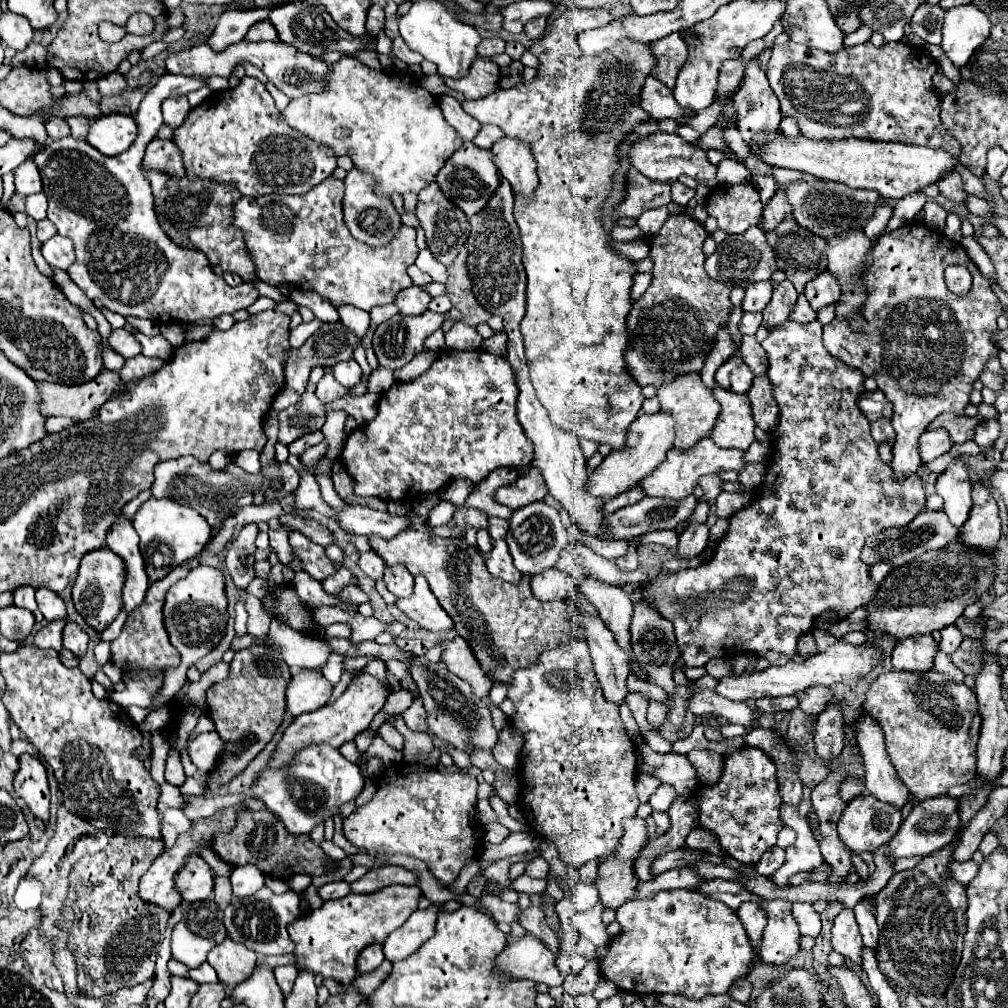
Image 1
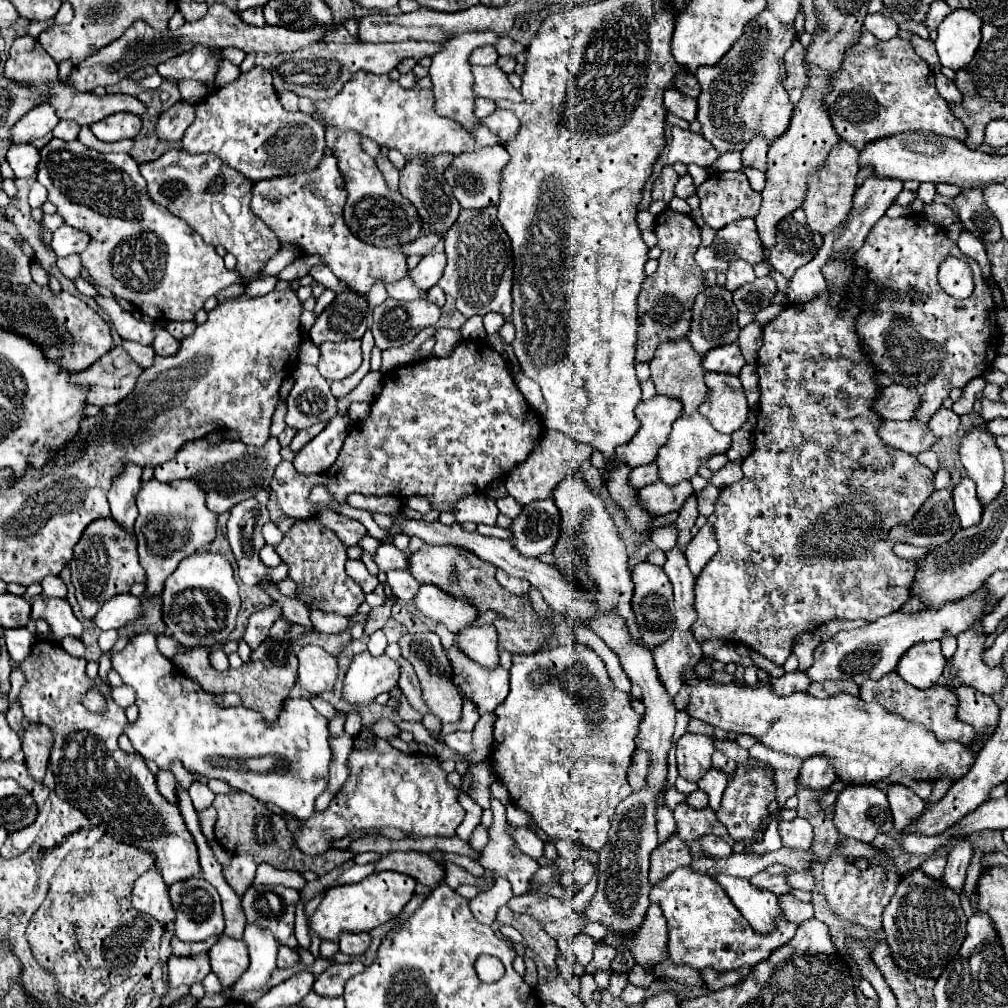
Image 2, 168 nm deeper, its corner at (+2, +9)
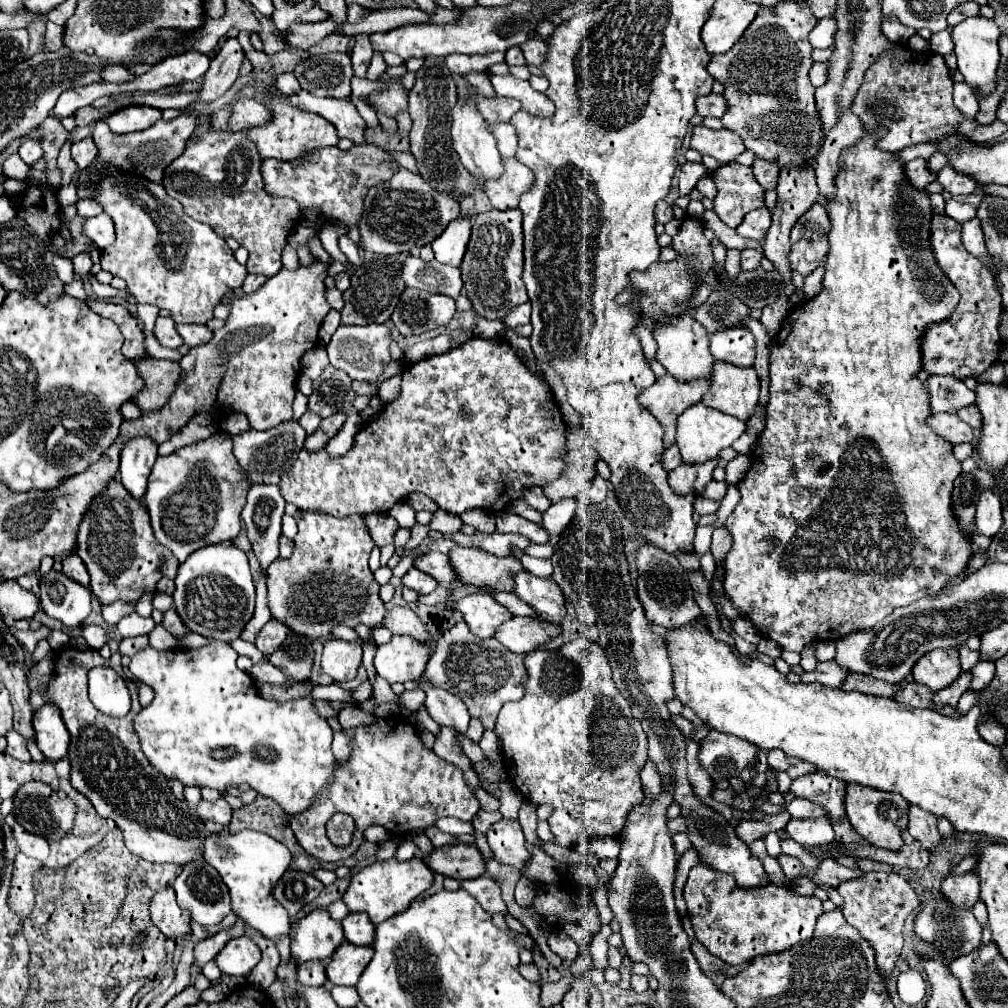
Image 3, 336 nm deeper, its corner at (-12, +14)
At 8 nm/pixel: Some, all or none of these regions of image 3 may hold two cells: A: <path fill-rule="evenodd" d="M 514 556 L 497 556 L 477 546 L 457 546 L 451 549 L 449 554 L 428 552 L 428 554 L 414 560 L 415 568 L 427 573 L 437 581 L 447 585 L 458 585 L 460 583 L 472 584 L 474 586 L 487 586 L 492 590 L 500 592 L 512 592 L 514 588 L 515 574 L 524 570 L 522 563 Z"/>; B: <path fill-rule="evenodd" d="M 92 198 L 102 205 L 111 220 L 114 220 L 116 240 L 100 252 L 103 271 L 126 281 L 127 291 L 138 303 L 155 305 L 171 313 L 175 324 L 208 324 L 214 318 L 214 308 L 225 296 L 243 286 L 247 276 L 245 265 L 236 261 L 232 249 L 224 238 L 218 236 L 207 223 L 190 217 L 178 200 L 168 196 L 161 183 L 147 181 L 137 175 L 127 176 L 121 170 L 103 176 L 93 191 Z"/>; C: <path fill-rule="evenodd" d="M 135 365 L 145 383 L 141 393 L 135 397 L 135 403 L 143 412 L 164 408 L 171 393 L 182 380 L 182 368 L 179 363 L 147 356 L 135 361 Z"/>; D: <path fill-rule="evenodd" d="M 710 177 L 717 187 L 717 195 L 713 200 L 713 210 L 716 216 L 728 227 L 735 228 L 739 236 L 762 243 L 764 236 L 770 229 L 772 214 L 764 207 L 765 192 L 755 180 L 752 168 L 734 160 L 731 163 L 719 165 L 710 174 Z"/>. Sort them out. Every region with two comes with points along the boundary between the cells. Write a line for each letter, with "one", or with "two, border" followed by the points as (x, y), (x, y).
A: two, border (449, 554), (450, 565), (460, 582)
B: one
C: one
D: two, border (763, 207), (750, 210), (735, 228)

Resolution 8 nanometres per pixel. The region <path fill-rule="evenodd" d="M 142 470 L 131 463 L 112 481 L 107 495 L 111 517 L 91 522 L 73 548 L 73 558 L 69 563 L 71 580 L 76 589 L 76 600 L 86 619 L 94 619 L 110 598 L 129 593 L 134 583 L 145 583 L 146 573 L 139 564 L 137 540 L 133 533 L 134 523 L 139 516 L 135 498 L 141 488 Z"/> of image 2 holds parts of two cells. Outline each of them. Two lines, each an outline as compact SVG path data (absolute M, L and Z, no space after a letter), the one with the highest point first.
M134 463L127 465L124 472L112 481L112 487L107 495L111 520L127 532L133 532L134 523L139 516L135 498L141 488L142 470L143 468Z
M111 517L99 518L88 525L73 548L69 567L76 600L86 619L94 619L110 598L129 593L134 583L145 583L146 580L145 570L139 564L136 535L117 526Z

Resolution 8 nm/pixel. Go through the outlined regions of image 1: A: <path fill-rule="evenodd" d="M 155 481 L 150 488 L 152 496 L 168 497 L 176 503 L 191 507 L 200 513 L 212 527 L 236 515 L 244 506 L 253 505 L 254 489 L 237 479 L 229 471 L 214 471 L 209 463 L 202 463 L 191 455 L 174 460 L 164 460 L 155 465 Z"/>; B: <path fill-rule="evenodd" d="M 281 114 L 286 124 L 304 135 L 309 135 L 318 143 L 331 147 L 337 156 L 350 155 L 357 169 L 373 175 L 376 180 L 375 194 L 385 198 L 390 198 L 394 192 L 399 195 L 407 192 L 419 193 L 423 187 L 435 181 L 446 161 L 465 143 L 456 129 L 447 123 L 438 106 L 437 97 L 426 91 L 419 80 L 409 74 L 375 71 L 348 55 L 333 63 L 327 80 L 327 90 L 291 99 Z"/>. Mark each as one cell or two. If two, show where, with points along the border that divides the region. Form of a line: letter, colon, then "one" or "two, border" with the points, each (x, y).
A: one
B: one

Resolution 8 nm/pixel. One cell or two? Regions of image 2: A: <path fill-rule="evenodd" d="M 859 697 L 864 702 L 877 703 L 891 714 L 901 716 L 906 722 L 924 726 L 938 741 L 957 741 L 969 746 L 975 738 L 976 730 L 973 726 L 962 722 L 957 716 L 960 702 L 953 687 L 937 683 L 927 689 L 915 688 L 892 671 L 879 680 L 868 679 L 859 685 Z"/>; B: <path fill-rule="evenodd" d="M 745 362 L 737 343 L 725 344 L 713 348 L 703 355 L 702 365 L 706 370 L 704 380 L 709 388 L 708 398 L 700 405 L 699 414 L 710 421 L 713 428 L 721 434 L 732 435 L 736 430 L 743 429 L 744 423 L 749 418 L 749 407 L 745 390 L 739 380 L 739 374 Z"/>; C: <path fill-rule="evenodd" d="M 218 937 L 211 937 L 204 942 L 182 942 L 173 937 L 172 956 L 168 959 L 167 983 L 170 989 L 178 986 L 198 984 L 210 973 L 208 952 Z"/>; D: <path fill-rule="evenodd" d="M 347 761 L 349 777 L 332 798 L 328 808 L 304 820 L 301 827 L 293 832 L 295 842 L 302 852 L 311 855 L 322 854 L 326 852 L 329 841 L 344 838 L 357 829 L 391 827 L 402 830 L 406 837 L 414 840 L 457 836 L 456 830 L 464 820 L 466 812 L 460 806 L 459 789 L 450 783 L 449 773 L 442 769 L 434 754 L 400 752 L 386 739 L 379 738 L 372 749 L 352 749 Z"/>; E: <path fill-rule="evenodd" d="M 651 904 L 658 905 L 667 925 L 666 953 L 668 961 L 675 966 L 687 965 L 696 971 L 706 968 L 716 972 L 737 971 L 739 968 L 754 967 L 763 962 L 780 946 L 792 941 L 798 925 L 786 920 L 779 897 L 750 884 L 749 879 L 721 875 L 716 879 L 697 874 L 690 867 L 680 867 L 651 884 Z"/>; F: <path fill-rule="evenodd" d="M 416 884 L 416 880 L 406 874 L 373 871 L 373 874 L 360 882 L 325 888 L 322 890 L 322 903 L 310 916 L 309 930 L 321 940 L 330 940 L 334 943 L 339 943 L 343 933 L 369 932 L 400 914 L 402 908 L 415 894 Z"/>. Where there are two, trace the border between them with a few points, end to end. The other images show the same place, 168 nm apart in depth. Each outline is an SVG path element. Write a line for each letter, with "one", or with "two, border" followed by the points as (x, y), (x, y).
A: one
B: two, border (706, 371), (730, 373), (738, 377)
C: two, border (206, 953), (190, 956), (172, 955)
D: one
E: two, border (715, 879), (732, 904), (757, 933), (769, 933), (775, 924), (784, 917)
F: one

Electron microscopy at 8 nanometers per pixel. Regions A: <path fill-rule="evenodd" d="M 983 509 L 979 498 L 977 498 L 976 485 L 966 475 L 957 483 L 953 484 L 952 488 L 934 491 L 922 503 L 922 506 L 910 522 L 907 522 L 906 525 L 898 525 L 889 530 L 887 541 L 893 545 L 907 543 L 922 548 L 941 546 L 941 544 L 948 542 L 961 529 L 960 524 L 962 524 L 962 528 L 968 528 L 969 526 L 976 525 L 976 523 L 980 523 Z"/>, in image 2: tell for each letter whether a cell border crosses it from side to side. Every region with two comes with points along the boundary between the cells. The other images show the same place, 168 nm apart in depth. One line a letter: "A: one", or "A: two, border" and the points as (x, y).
A: two, border (952, 488), (953, 508), (960, 523)

